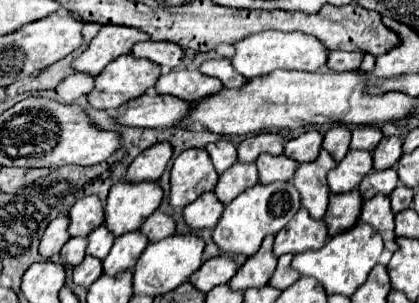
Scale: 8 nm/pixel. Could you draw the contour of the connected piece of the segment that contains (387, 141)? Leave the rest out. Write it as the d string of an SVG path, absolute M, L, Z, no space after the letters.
M397 136L383 138L381 144L377 144L377 148L373 150L373 170L385 170L389 166L395 166L403 154L401 144L403 140Z

